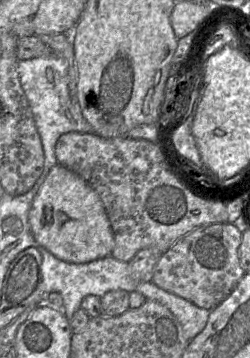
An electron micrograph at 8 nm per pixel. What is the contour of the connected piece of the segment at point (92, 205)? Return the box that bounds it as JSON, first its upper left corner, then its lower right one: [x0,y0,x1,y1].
[29,164,115,264]

